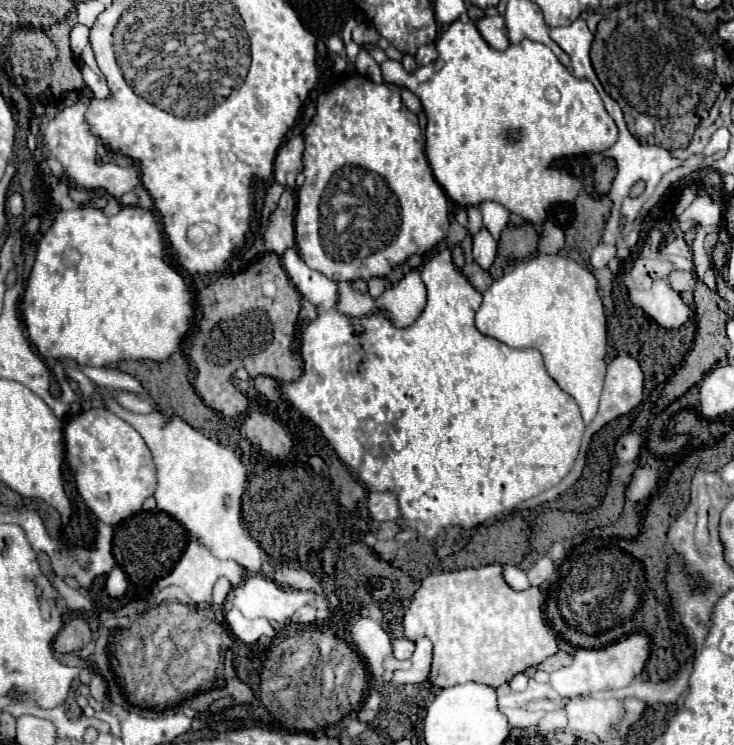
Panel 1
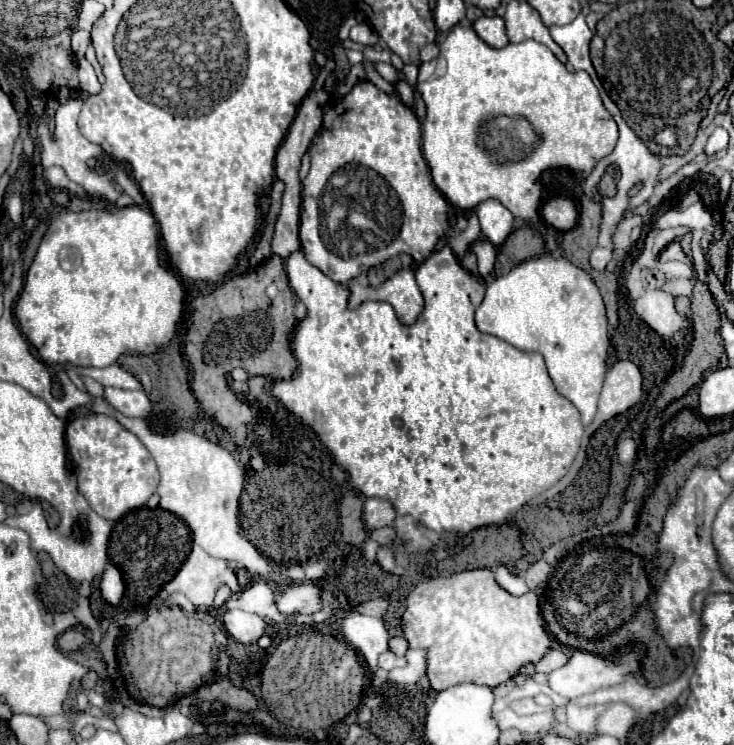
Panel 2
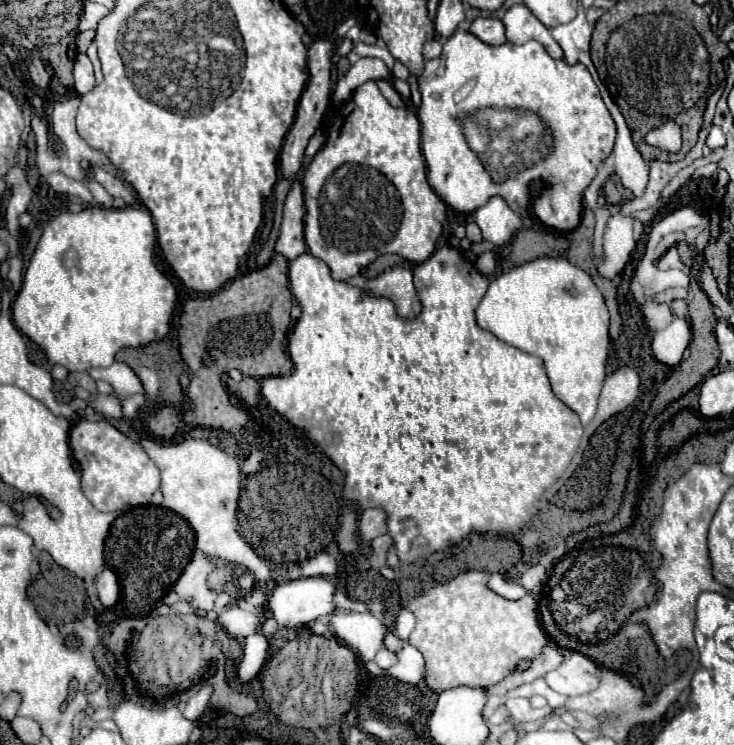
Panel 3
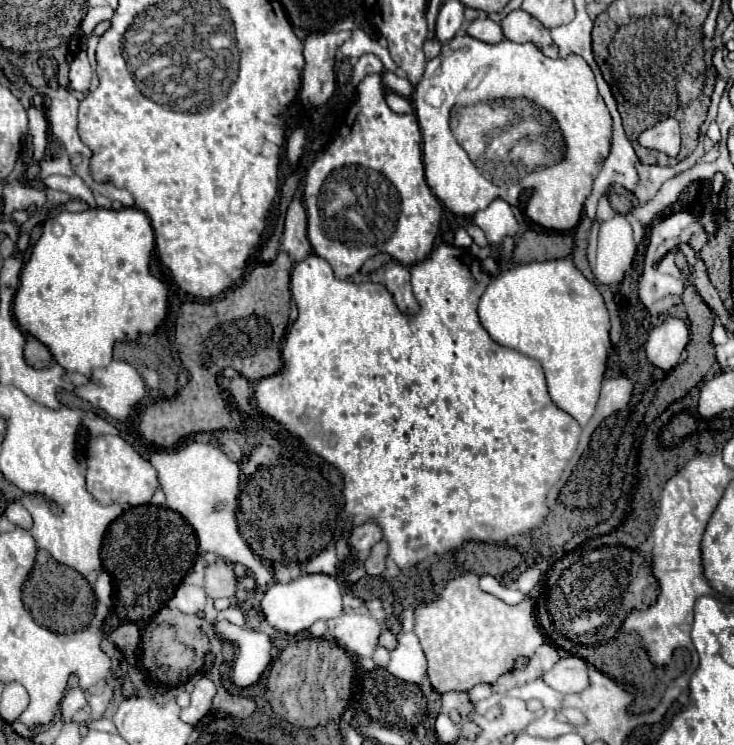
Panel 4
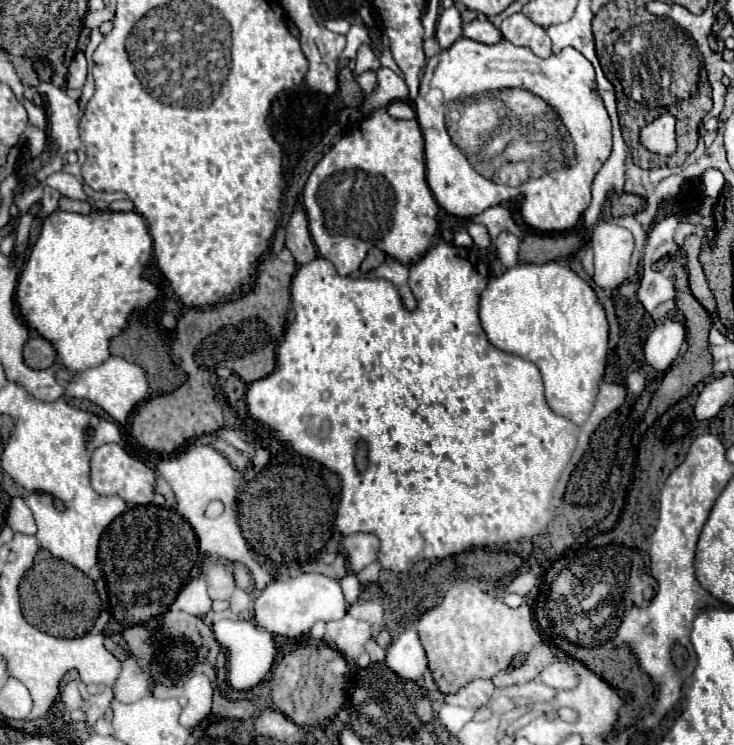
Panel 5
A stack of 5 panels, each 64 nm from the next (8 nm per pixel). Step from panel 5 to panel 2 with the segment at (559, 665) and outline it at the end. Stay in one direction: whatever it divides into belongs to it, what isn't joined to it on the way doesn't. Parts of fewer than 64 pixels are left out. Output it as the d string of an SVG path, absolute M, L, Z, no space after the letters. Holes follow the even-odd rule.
M576 650L562 668L558 668L558 670L548 674L548 684L560 696L572 700L572 698L596 692L598 688L620 684L626 674L636 674L638 672L638 664L640 664L640 652L632 652L632 650L620 652L620 656L616 656L616 660L608 660L608 658L590 654L590 652Z

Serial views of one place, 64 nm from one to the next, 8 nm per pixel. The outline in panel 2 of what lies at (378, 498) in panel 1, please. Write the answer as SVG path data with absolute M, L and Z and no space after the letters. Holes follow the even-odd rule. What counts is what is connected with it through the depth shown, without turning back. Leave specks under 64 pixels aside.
M368 498L364 504L364 528L368 532L376 530L376 528L384 528L390 526L394 520L396 512L392 508L392 504L388 504L386 500L376 500L376 498Z

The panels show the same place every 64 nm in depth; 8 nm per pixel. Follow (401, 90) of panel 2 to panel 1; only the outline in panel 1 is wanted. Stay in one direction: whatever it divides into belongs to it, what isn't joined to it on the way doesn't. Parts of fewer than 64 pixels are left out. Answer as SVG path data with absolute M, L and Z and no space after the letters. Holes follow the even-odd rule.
M402 88L402 100L404 100L404 104L414 112L414 114L418 114L420 110L422 110L422 104L420 104L420 100L408 90L408 88Z

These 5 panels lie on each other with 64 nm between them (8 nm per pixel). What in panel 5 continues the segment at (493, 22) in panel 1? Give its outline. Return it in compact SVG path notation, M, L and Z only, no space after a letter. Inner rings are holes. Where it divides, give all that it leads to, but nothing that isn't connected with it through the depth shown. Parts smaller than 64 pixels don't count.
M472 20L466 28L464 28L464 38L470 38L470 40L476 40L476 42L482 42L482 44L498 44L502 40L500 36L500 30L488 22L488 20Z

